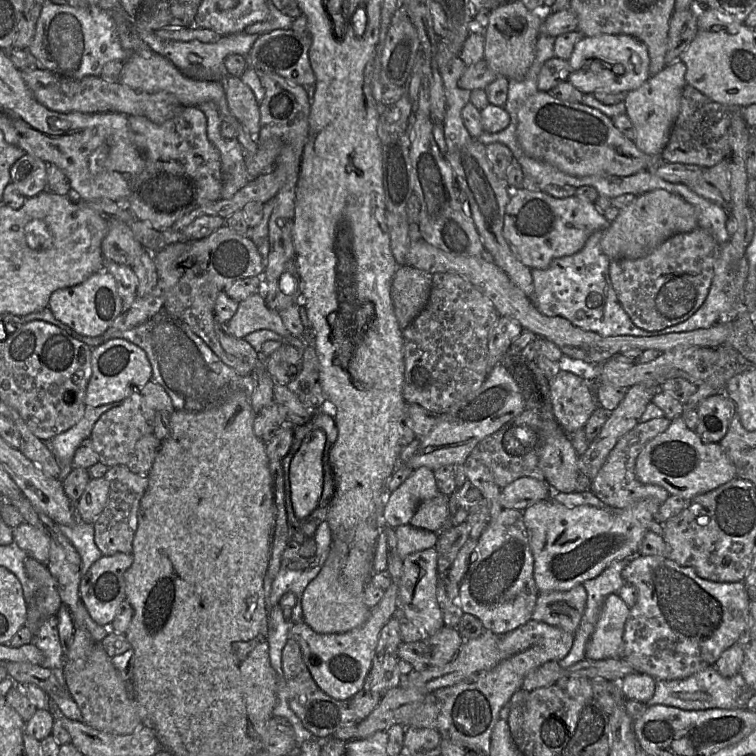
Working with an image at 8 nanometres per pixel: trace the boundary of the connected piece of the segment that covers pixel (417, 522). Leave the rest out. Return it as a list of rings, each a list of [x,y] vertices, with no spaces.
[[[439,492],[434,498],[424,500],[418,505],[409,525],[438,532],[449,518],[451,519],[449,495]]]

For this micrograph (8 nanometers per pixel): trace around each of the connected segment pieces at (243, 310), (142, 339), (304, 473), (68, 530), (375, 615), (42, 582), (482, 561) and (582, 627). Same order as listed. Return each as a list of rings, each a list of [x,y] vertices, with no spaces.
[[[263,292],[240,302],[235,315],[228,322],[228,327],[238,339],[245,339],[250,333],[267,329],[279,334],[285,339],[284,342],[300,350],[306,346],[301,337],[295,337],[289,332],[280,314],[267,306]]]
[[[49,308],[28,314],[24,316],[23,319],[25,323],[30,321],[46,321],[55,324],[68,331],[75,338],[83,341],[91,348],[98,347],[113,338],[123,338],[136,344],[142,348],[148,356],[152,366],[152,381],[160,384],[165,389],[172,400],[175,410],[184,410],[190,412],[200,412],[207,410],[222,402],[227,394],[229,394],[229,392],[232,390],[243,390],[247,392],[248,395],[251,395],[251,378],[244,378],[234,369],[227,366],[203,341],[203,339],[195,334],[186,323],[176,317],[171,316],[164,310],[161,310],[143,324],[140,324],[132,329],[118,331],[115,333],[104,333],[102,336],[96,337],[88,337],[78,334],[69,326],[57,320]]]
[[[321,429],[308,433],[290,465],[291,500],[299,520],[309,517],[318,507],[324,483],[322,456],[325,441]]]
[[[77,517],[75,524],[59,525],[61,532],[69,539],[81,557],[81,574],[84,576],[103,554],[94,539],[94,525],[83,522]]]
[[[392,582],[382,600],[370,611],[366,622],[358,628],[338,634],[320,634],[304,621],[290,625],[289,634],[298,642],[303,660],[318,687],[336,700],[351,699],[364,685],[372,667],[378,635],[397,610],[398,583]]]
[[[28,556],[24,562],[25,571],[35,585],[35,596],[27,608],[26,625],[33,633],[37,632],[47,618],[57,615],[62,606],[56,579],[46,564]]]
[[[503,509],[497,518],[492,519],[477,539],[477,557],[470,565],[465,579],[460,583],[458,603],[462,611],[477,617],[485,630],[496,635],[510,632],[531,619],[539,591],[533,572],[534,558],[530,548],[523,511]]]
[[[632,558],[613,561],[597,577],[583,582],[587,601],[579,627],[574,632],[573,644],[568,654],[558,661],[566,669],[585,658],[585,646],[595,629],[603,603],[607,596],[616,594],[624,586],[622,571]]]

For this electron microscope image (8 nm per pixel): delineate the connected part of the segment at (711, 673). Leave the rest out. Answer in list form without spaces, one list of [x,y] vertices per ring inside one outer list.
[[[713,666],[682,679],[656,680],[654,694],[645,704],[648,707],[659,704],[688,711],[742,709],[746,708],[752,694],[739,672],[732,677],[723,677]]]

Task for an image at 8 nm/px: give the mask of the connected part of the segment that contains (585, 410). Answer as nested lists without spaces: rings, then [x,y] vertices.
[[[568,358],[559,362],[560,371],[549,379],[551,401],[557,422],[567,434],[584,428],[592,412],[599,406],[595,389],[583,376],[584,364],[574,363]]]

